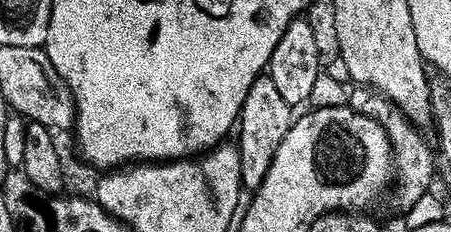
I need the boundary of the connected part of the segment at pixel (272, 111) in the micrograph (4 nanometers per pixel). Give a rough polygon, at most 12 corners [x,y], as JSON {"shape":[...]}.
{"shape":[[267,73],[241,106],[241,186],[255,189],[295,118]]}

